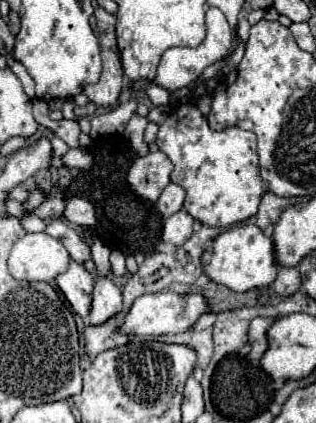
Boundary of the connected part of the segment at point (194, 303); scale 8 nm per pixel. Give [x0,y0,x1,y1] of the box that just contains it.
[119,292,209,336]

